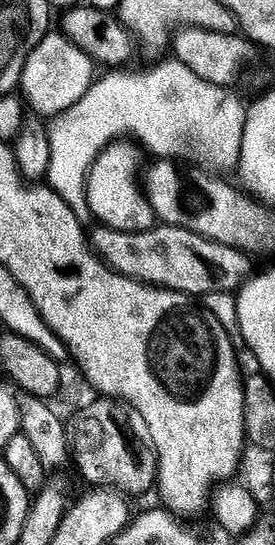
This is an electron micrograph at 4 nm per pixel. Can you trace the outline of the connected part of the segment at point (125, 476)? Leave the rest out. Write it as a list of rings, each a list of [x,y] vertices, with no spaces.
[[[96,400],[81,411],[74,411],[67,422],[67,445],[73,466],[85,481],[95,488],[114,488],[124,495],[143,494],[157,482],[157,470],[154,465],[146,466],[135,462],[131,450],[127,447],[127,438],[121,427],[115,423],[115,414],[111,411],[112,403]]]

